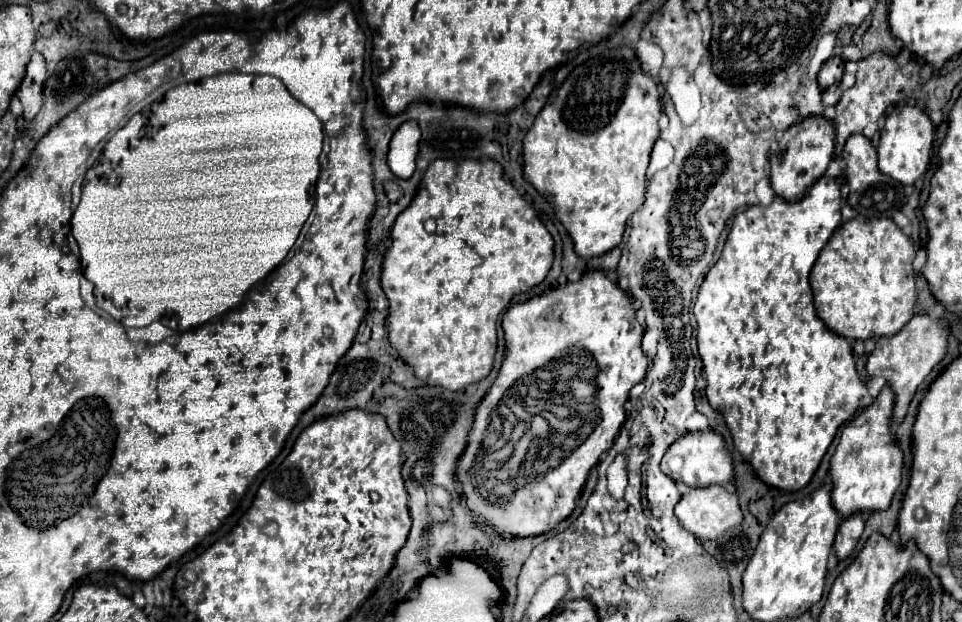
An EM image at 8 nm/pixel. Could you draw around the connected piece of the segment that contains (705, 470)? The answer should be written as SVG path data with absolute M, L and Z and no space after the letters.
M713 430L687 432L669 446L669 450L665 452L661 460L661 470L673 480L681 480L683 484L691 488L699 488L699 486L731 482L733 480L733 458L725 450L725 442L721 434Z

